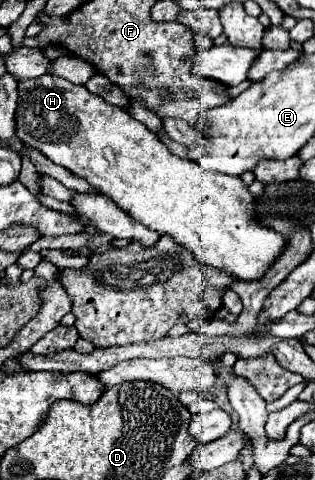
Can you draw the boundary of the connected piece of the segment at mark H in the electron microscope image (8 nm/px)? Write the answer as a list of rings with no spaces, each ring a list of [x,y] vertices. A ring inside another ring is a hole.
[[[54,74],[18,82],[16,134],[26,146],[36,148],[54,164],[68,168],[96,186],[146,228],[156,230],[158,234],[170,234],[176,242],[190,248],[200,262],[224,270],[238,280],[260,280],[284,252],[284,236],[260,224],[254,210],[254,196],[240,176],[208,172],[194,160],[174,156],[142,122],[134,120],[124,108],[106,104],[100,96],[88,92],[86,86],[72,84]]]

